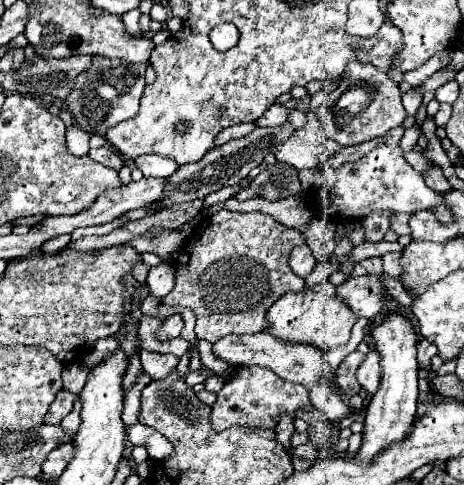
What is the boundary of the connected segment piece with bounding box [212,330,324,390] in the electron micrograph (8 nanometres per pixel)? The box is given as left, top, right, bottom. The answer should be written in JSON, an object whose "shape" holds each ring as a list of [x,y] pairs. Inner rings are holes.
{"shape":[[[266,330],[258,332],[258,334],[244,334],[244,336],[230,334],[230,336],[224,336],[212,346],[212,350],[214,350],[214,356],[220,356],[228,364],[262,366],[262,368],[266,366],[274,374],[278,374],[280,378],[290,380],[290,382],[298,382],[298,384],[306,386],[308,390],[318,388],[318,382],[320,382],[320,376],[322,376],[322,370],[324,370],[324,352],[318,346],[292,344],[292,342],[286,342],[286,340],[280,340],[272,334],[268,334]]]}

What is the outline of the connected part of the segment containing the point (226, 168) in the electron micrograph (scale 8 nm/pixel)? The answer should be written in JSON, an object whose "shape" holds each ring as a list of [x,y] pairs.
{"shape":[[[286,122],[282,126],[272,126],[272,128],[254,128],[254,132],[244,136],[244,138],[230,140],[224,146],[212,148],[202,160],[198,160],[194,164],[184,164],[172,176],[168,176],[162,198],[158,202],[154,202],[154,204],[148,204],[146,208],[150,208],[150,210],[172,208],[172,206],[182,204],[182,202],[192,202],[196,198],[206,198],[210,192],[216,192],[216,190],[220,190],[224,186],[238,184],[244,176],[248,176],[248,172],[252,168],[262,164],[262,160],[270,152],[270,148],[274,148],[276,144],[284,142],[290,136],[290,130],[294,130],[294,126],[290,122]]]}

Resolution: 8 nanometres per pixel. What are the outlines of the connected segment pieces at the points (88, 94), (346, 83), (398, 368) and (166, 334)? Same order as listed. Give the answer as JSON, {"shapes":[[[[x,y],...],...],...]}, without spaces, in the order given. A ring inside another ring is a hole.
{"shapes":[[[[92,56],[92,66],[76,76],[72,92],[66,98],[68,110],[72,112],[78,126],[90,134],[104,136],[108,128],[116,126],[122,120],[136,116],[138,100],[144,92],[144,70],[148,64],[130,64],[118,58]]],[[[352,60],[340,76],[340,86],[330,92],[328,100],[320,106],[318,118],[322,122],[324,134],[340,146],[348,148],[374,138],[382,138],[390,128],[400,126],[406,118],[406,110],[400,98],[402,94],[398,84],[388,80],[384,72],[376,72],[372,64],[360,64],[358,60]]],[[[390,314],[384,324],[372,330],[376,340],[376,350],[380,352],[382,360],[382,382],[378,392],[372,396],[366,408],[366,422],[364,422],[364,438],[358,450],[358,462],[366,464],[376,452],[384,450],[388,444],[404,440],[410,432],[414,414],[416,414],[416,398],[418,398],[418,362],[416,362],[416,332],[412,322],[400,314]]],[[[174,314],[174,316],[170,316],[170,318],[166,318],[166,320],[162,322],[162,326],[156,330],[156,338],[158,338],[160,342],[172,340],[172,338],[180,336],[182,326],[184,326],[182,316],[180,316],[180,314]]]]}

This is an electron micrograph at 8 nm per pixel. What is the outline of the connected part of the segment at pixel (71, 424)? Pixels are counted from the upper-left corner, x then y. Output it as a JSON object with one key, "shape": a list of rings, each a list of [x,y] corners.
{"shape":[[[80,398],[76,400],[74,410],[60,422],[60,426],[62,426],[62,430],[66,432],[68,438],[72,438],[78,432],[78,426],[80,426]]]}

